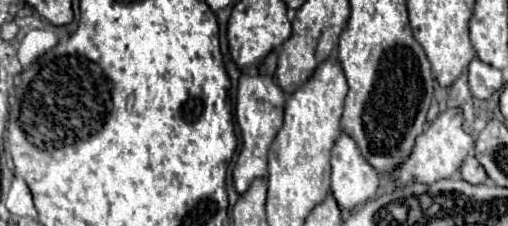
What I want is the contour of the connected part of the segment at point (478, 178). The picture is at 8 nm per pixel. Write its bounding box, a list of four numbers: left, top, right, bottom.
[461,154,487,184]

